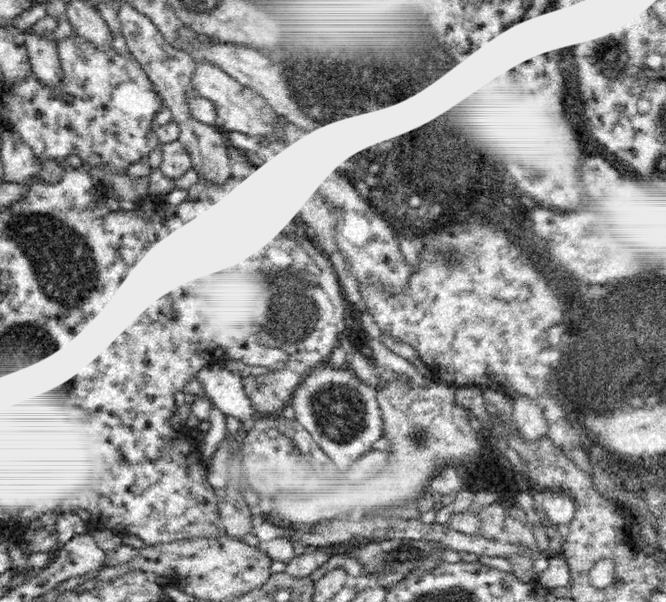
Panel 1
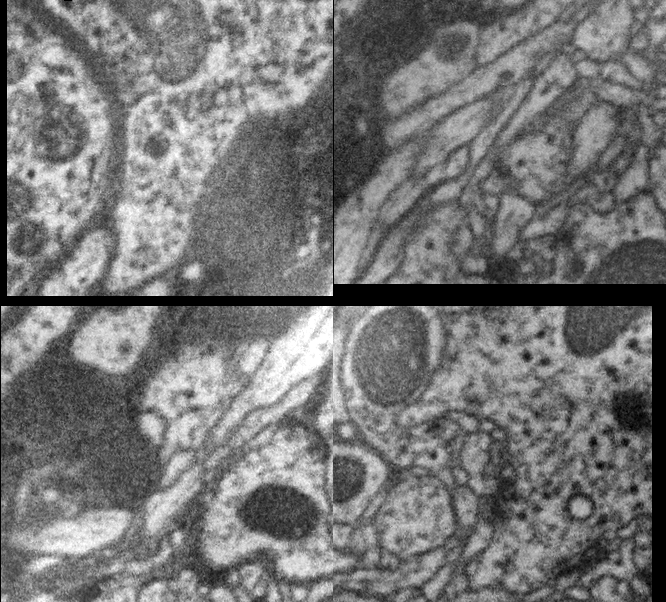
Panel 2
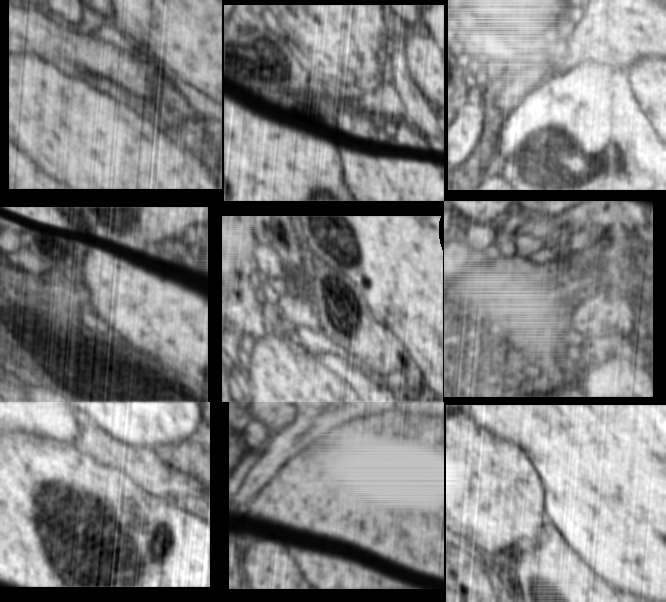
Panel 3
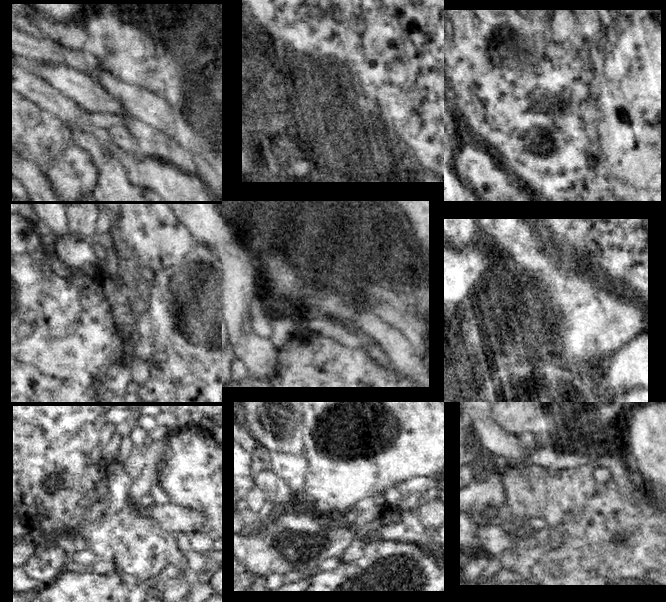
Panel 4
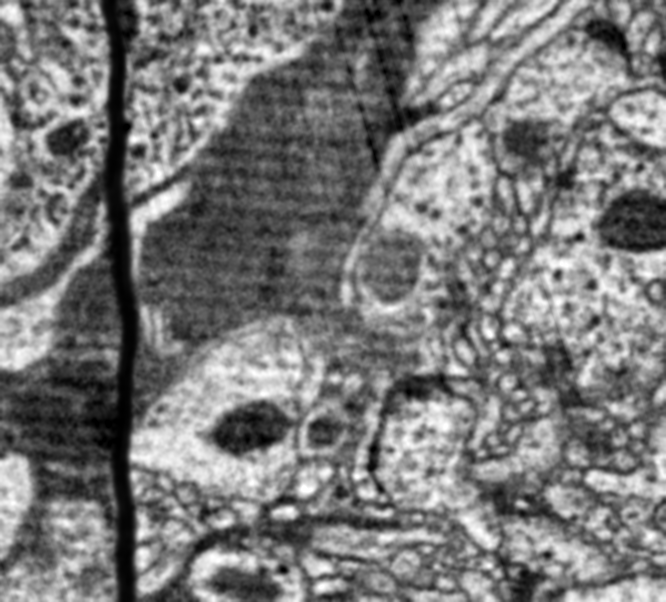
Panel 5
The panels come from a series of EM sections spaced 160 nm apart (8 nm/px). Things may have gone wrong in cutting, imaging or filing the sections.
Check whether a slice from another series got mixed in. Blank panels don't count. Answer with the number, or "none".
3

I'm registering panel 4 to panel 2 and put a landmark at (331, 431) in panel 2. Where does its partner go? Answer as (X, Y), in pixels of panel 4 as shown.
(270, 348)

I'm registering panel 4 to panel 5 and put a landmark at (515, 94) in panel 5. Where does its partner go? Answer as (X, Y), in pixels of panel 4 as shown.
(61, 145)

